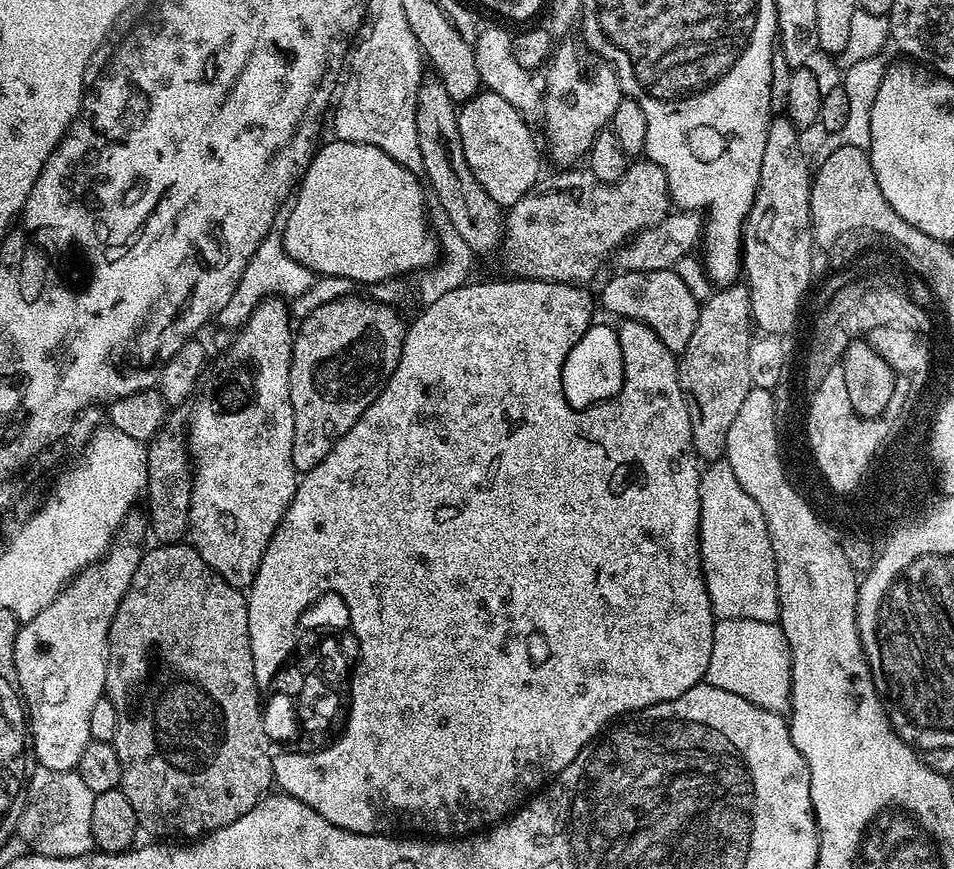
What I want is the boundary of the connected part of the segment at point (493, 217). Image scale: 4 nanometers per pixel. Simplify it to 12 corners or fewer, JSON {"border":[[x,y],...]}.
{"border":[[423,83],[423,175],[473,254],[506,236],[506,212],[462,150],[457,103]]}

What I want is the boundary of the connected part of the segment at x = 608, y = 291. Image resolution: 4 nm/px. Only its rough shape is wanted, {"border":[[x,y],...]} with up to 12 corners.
{"border":[[676,270],[617,271],[598,300],[683,353],[701,301]]}

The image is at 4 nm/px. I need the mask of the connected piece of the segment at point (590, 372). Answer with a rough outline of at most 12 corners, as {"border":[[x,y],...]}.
{"border":[[593,323],[563,363],[563,396],[582,410],[624,385],[619,331]]}

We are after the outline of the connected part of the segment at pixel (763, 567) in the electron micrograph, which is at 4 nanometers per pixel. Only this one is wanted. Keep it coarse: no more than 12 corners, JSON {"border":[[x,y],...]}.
{"border":[[727,459],[700,474],[719,619],[779,621],[766,518]]}

